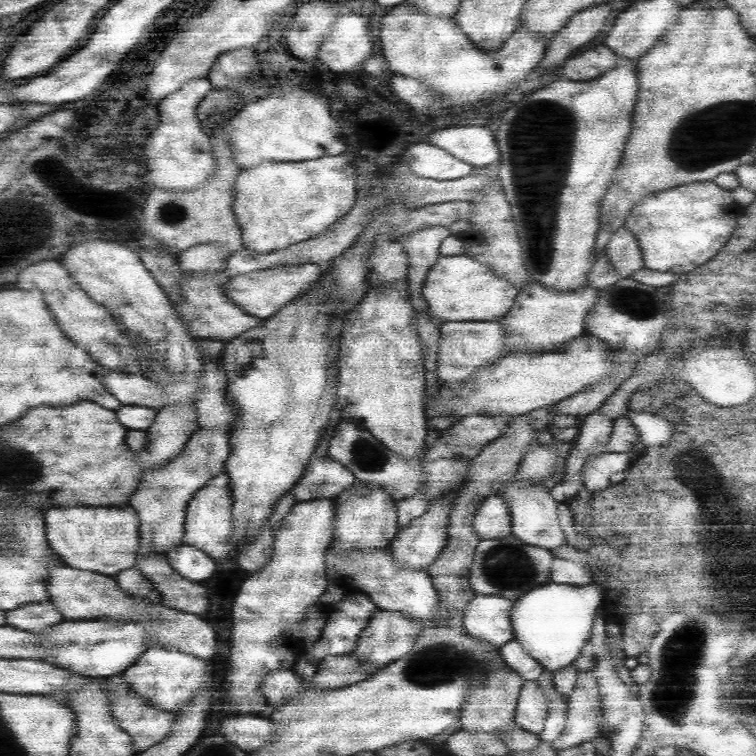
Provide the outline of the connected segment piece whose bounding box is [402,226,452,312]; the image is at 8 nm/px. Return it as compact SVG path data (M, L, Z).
M428 226L408 234L402 242L408 254L408 284L410 284L410 302L414 310L426 312L428 304L424 300L424 284L432 270L432 266L442 258L440 246L442 242L452 236L450 228L446 226Z

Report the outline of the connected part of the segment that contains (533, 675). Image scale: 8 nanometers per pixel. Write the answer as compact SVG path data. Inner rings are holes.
M516 640L504 644L500 648L500 656L506 666L510 666L516 674L522 676L524 682L538 682L544 674L544 666L540 666L538 660L532 654L528 654L524 646Z

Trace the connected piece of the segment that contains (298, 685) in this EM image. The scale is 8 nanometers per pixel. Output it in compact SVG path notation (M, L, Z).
M278 670L266 676L264 684L262 684L262 694L266 696L266 700L272 706L280 706L286 704L286 700L292 700L294 696L298 696L298 692L302 692L302 688L306 686L306 682L302 678L296 676L294 670Z

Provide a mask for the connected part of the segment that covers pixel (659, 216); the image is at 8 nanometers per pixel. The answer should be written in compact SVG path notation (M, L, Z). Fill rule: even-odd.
M694 182L644 198L628 214L624 228L638 238L646 270L678 274L692 272L706 260L714 260L716 252L728 244L736 230L738 214L742 214L742 208L732 200L732 192L722 190L714 182Z

